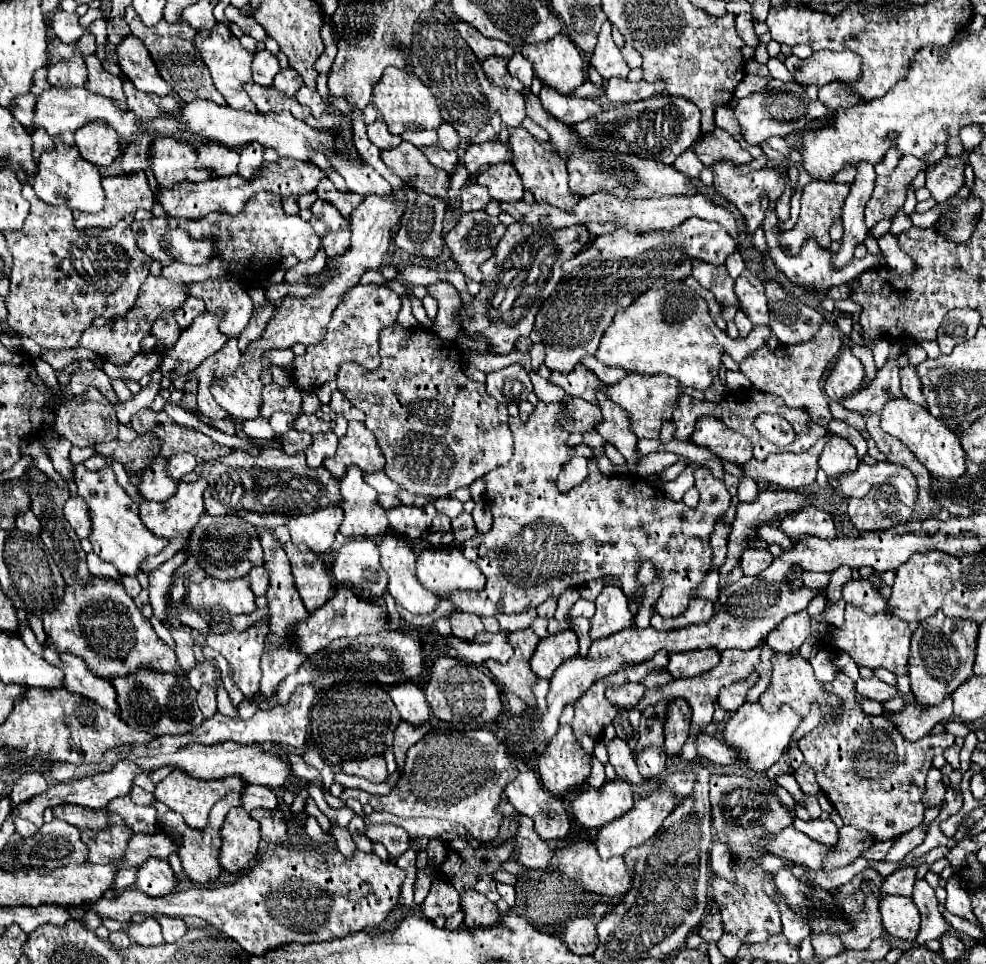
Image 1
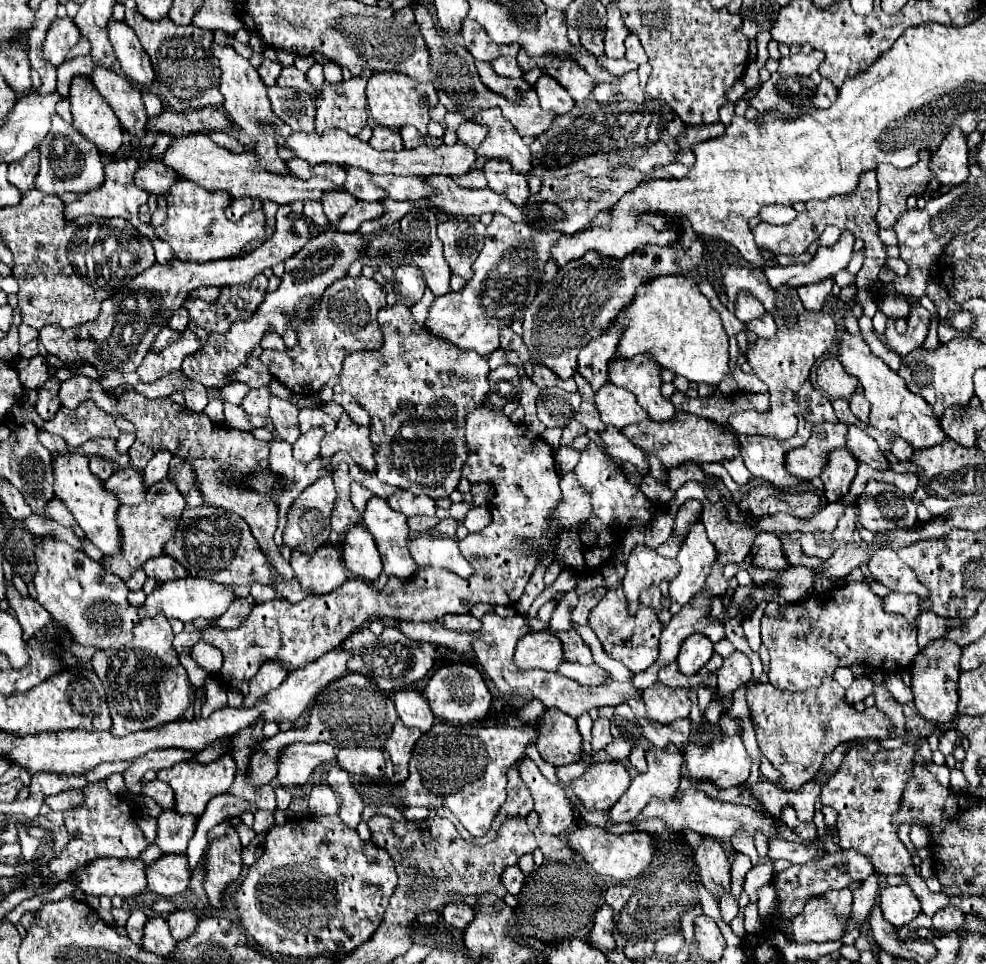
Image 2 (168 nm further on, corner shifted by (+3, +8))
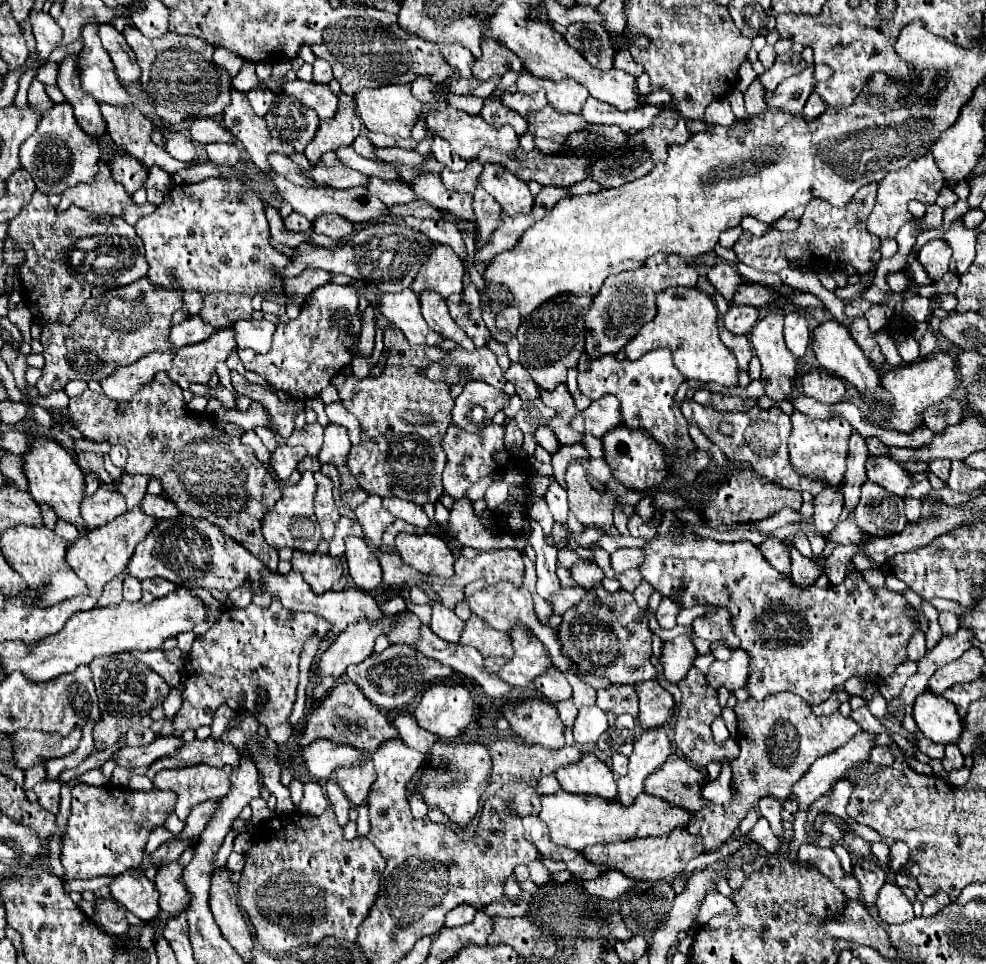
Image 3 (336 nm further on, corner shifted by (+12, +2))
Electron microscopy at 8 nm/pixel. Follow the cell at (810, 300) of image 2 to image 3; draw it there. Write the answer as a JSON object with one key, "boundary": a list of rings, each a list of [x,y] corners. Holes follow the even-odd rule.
{"boundary":[[[800,313],[784,315],[784,339],[790,353],[796,359],[802,359],[810,343],[810,329],[808,329],[808,321]]]}

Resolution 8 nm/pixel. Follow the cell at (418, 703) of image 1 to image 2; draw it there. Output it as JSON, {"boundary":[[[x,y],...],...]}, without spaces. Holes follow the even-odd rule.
{"boundary":[[[399,689],[399,691],[395,691],[393,693],[393,703],[395,703],[399,719],[407,727],[419,727],[425,733],[435,723],[433,711],[429,709],[427,701],[423,699],[421,693],[417,693],[413,689]]]}

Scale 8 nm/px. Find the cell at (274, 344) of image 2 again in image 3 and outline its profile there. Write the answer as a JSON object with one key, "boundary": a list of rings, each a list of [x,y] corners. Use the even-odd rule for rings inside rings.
{"boundary":[[[250,319],[250,321],[240,321],[234,323],[232,329],[236,331],[236,343],[240,349],[252,349],[256,353],[266,353],[268,347],[272,347],[272,335],[276,331],[276,325],[262,319]]]}

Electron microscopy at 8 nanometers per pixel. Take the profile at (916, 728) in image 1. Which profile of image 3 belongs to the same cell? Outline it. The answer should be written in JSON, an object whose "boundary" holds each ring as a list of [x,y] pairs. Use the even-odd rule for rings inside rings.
{"boundary":[[[792,693],[768,695],[762,701],[748,699],[738,701],[734,707],[738,715],[738,735],[740,755],[730,763],[732,767],[732,803],[728,809],[722,805],[708,805],[696,811],[696,823],[688,827],[692,835],[702,835],[704,849],[712,851],[726,843],[738,829],[744,815],[758,803],[760,797],[788,799],[790,787],[808,771],[808,767],[822,755],[836,751],[852,739],[862,727],[850,717],[842,717],[840,711],[828,717],[816,717],[804,699]]]}

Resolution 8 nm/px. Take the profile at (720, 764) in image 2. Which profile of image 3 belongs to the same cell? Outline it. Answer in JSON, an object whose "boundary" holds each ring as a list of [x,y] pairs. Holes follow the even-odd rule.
{"boundary":[[[670,755],[660,771],[654,771],[644,779],[644,793],[664,799],[676,807],[684,807],[686,811],[698,811],[704,807],[704,799],[700,793],[702,773],[690,767],[678,755]]]}

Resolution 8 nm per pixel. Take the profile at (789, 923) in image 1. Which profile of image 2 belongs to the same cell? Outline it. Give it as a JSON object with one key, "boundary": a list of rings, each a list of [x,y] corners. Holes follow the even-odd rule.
{"boundary":[[[739,831],[738,837],[733,839],[732,846],[735,850],[745,853],[745,855],[750,856],[753,864],[758,864],[758,853],[755,848],[753,839],[747,837],[742,831]]]}

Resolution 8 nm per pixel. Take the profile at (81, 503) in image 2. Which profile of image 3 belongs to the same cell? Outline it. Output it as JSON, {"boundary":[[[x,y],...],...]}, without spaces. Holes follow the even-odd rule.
{"boundary":[[[34,437],[30,449],[22,455],[24,475],[28,479],[28,491],[38,503],[48,503],[56,515],[78,527],[80,533],[86,533],[84,521],[80,517],[80,503],[84,499],[84,473],[76,465],[74,457],[56,441],[52,443],[48,437]]]}

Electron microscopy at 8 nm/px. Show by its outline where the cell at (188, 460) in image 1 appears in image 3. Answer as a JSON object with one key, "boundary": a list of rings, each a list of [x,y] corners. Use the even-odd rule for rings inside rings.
{"boundary":[[[128,473],[122,475],[120,483],[116,485],[116,491],[120,495],[124,495],[126,505],[128,505],[130,511],[132,511],[132,507],[138,507],[140,501],[144,499],[148,481],[150,481],[150,477],[146,477],[146,475],[128,475]]]}

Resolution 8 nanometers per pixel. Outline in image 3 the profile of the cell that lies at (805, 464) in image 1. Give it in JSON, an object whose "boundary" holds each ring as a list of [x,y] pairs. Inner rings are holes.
{"boundary":[[[794,411],[790,419],[792,419],[792,435],[788,439],[788,451],[790,451],[790,461],[794,469],[812,479],[824,477],[826,483],[836,487],[844,477],[852,425],[846,419],[830,419],[830,421],[810,419],[800,411]]]}

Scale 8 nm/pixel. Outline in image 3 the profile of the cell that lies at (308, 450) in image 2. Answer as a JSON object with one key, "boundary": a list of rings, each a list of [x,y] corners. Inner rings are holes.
{"boundary":[[[280,445],[274,453],[272,453],[272,469],[274,473],[282,479],[288,481],[288,477],[292,475],[292,471],[296,469],[298,461],[304,457],[304,447],[288,447],[288,445]]]}

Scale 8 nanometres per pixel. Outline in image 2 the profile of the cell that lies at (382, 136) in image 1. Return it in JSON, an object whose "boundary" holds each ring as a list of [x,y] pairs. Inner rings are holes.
{"boundary":[[[380,125],[373,129],[369,144],[378,151],[400,151],[404,149],[399,133]]]}

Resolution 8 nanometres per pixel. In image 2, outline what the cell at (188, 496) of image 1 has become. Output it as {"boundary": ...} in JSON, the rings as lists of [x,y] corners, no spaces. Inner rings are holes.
{"boundary":[[[165,477],[163,481],[159,481],[147,489],[145,503],[135,505],[135,507],[121,505],[117,511],[117,525],[123,535],[123,545],[121,545],[119,553],[105,555],[103,567],[107,571],[123,577],[123,581],[127,581],[133,575],[133,571],[143,569],[147,559],[163,555],[165,541],[169,541],[169,537],[173,537],[173,533],[177,531],[177,523],[181,521],[181,513],[185,507],[187,507],[185,497],[181,495],[177,485],[169,477]]]}

